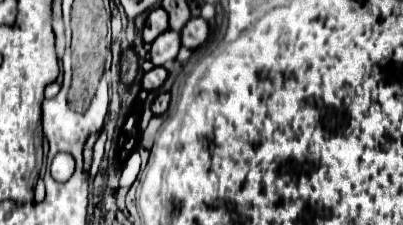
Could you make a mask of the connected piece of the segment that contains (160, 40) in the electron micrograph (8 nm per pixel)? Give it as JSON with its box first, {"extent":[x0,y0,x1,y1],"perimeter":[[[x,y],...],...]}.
{"extent":[150,30,180,66],"perimeter":[[[174,30],[162,32],[162,34],[152,42],[152,48],[150,48],[152,64],[154,64],[154,66],[164,66],[166,62],[176,60],[178,50],[180,50],[180,32],[174,32]]]}

